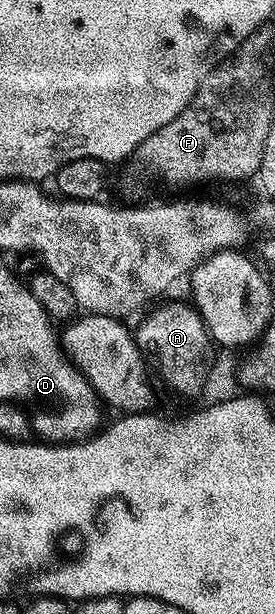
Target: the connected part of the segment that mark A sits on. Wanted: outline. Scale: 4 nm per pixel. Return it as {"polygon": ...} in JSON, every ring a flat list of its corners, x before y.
{"polygon":[[162,304,151,307,136,327,139,348,151,361,158,363,162,376,184,396,194,396,206,384,214,364,216,345,198,309,186,304]]}

